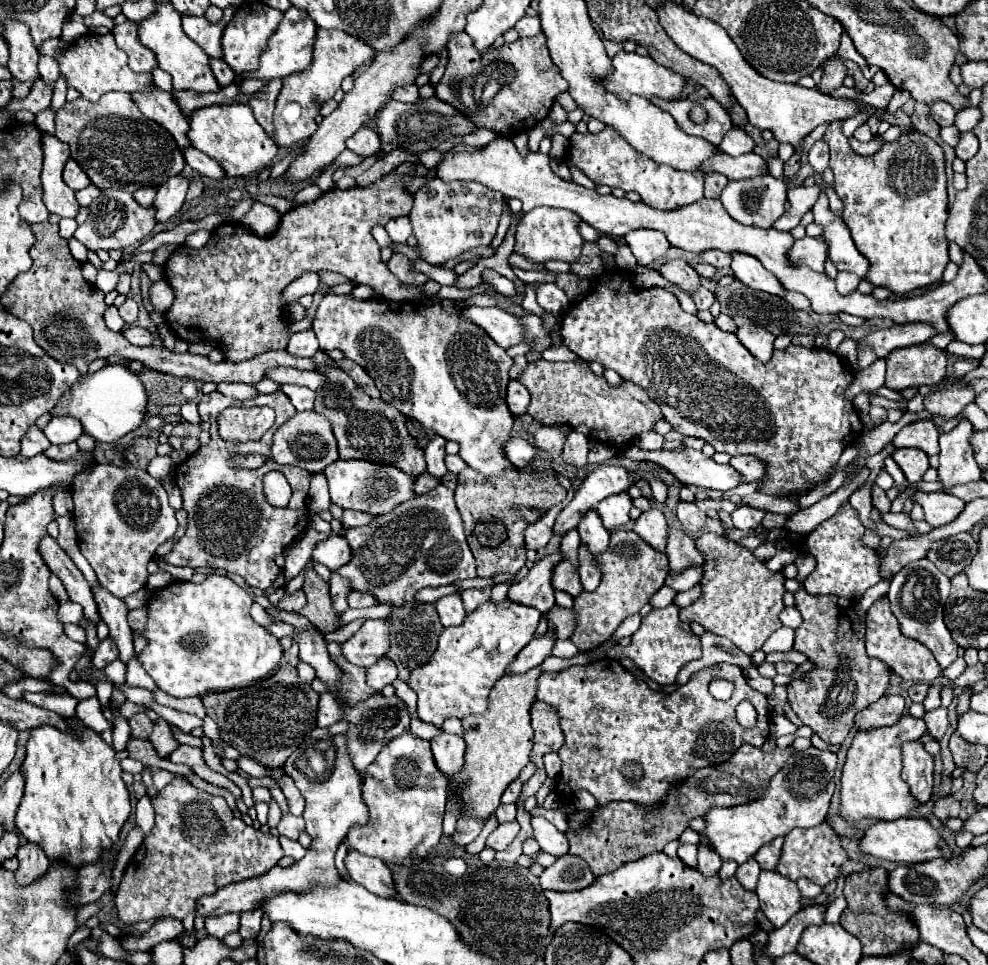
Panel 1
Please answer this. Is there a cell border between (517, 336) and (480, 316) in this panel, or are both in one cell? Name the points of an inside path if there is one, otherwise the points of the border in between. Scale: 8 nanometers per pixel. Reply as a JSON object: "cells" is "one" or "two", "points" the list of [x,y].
{"cells":"one","points":[[499,333]]}

